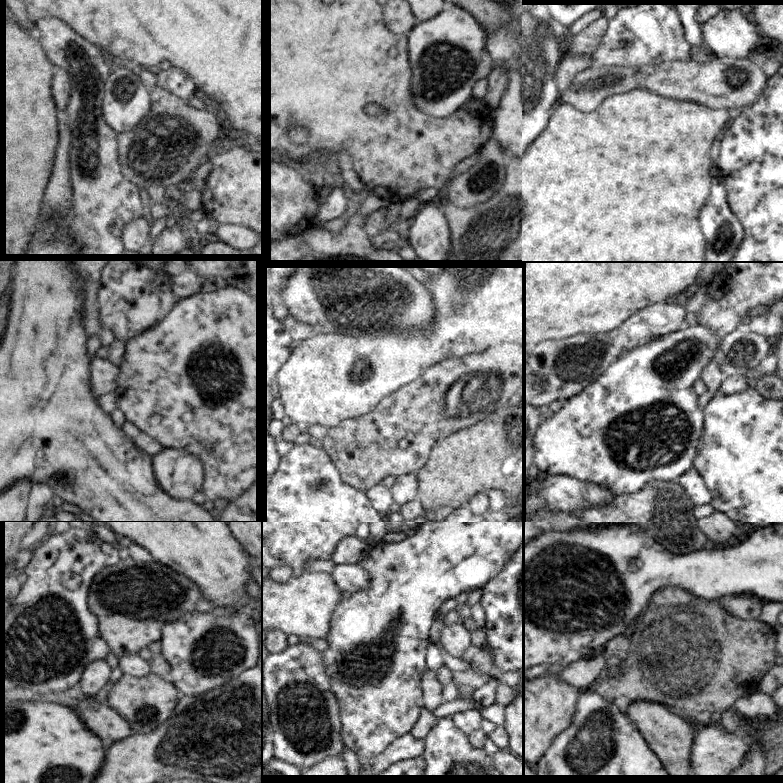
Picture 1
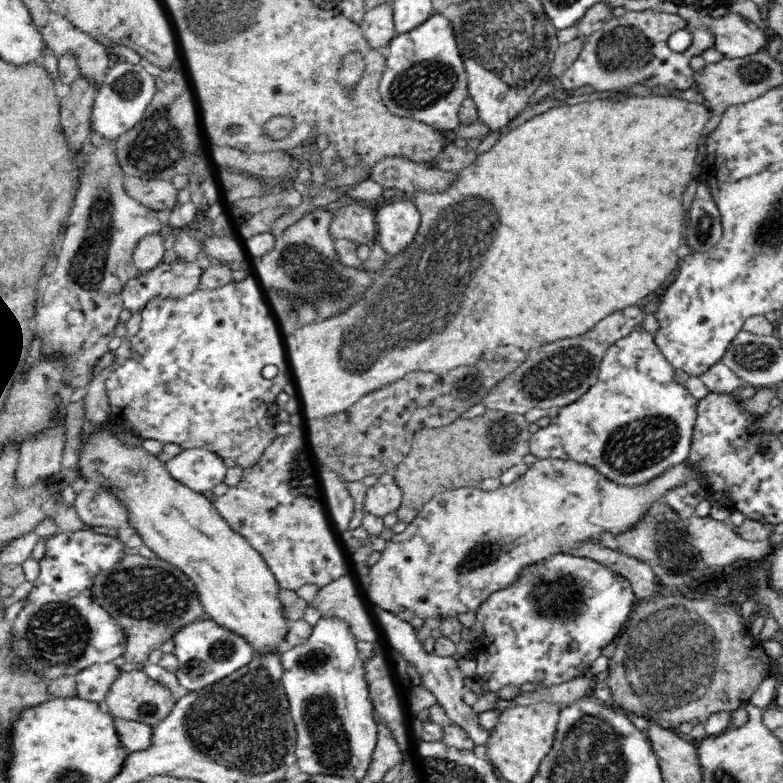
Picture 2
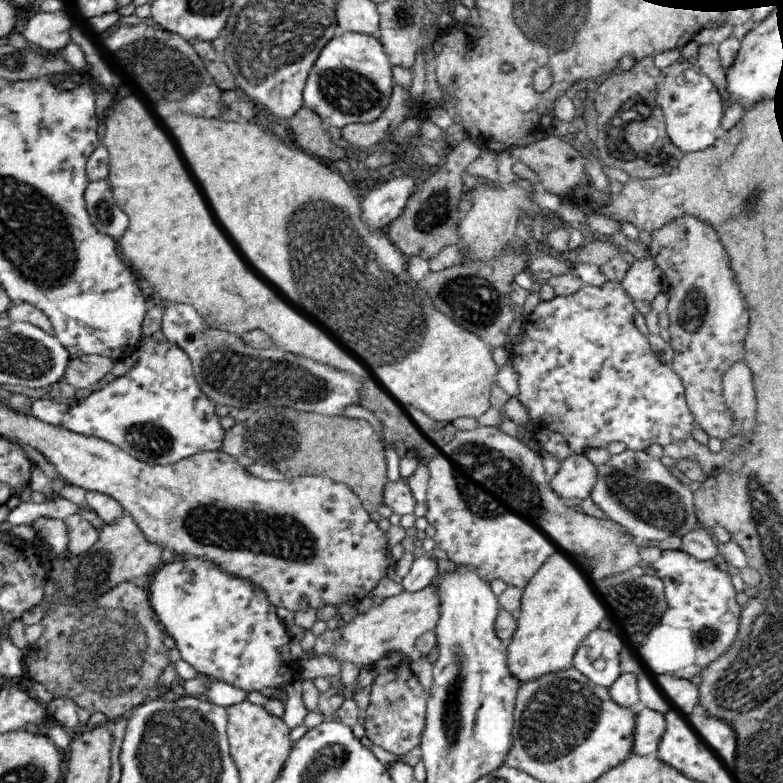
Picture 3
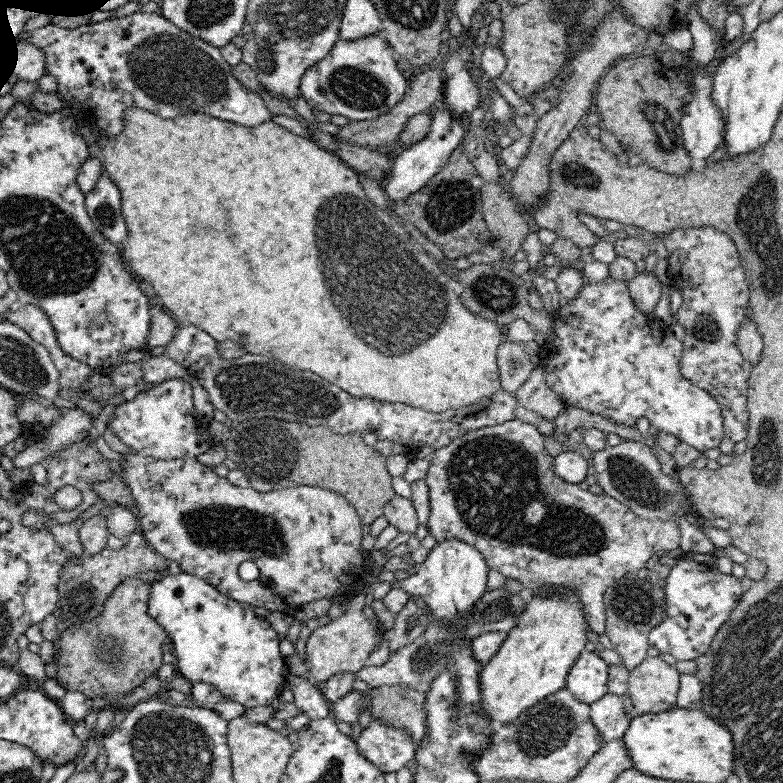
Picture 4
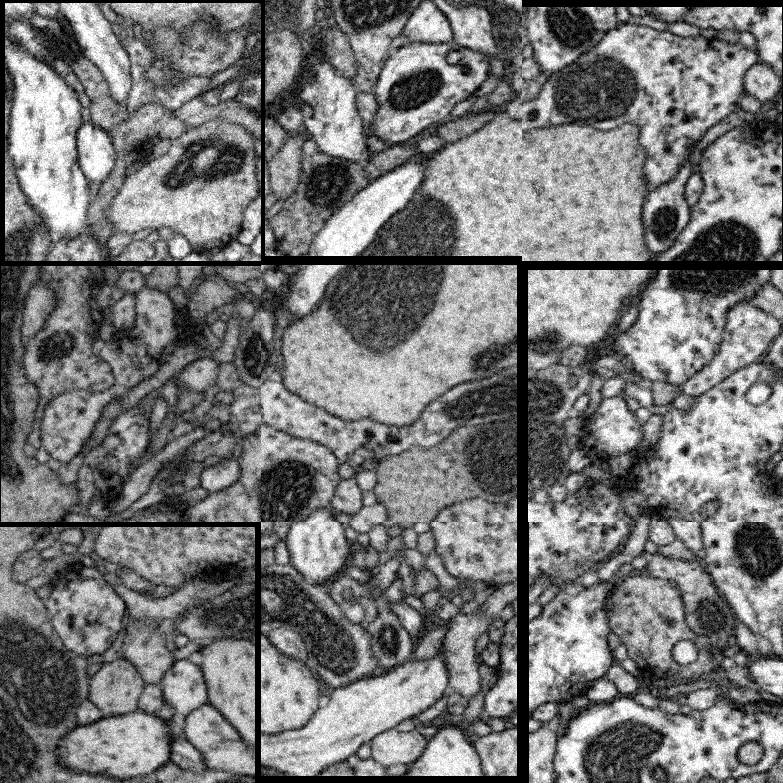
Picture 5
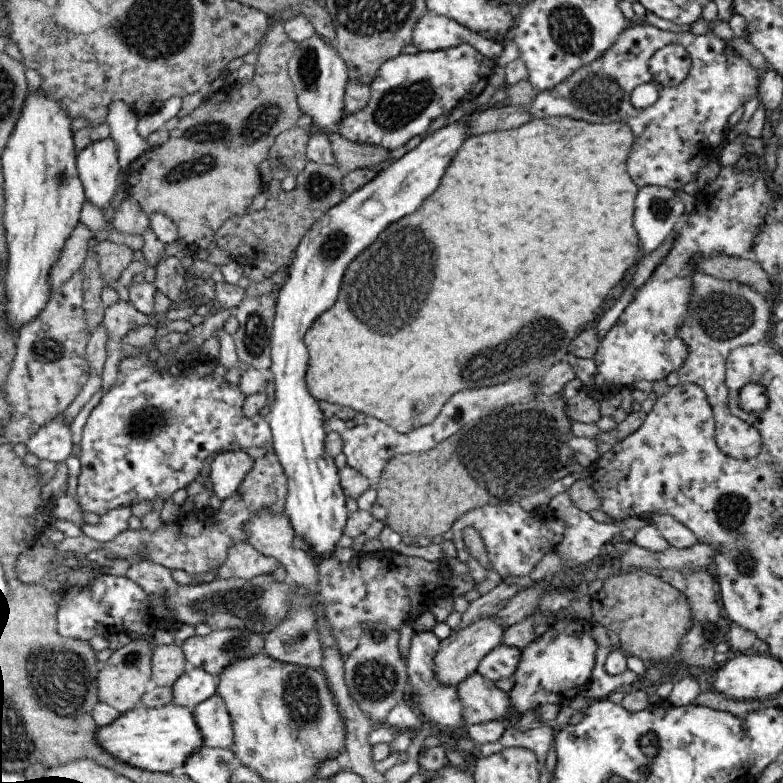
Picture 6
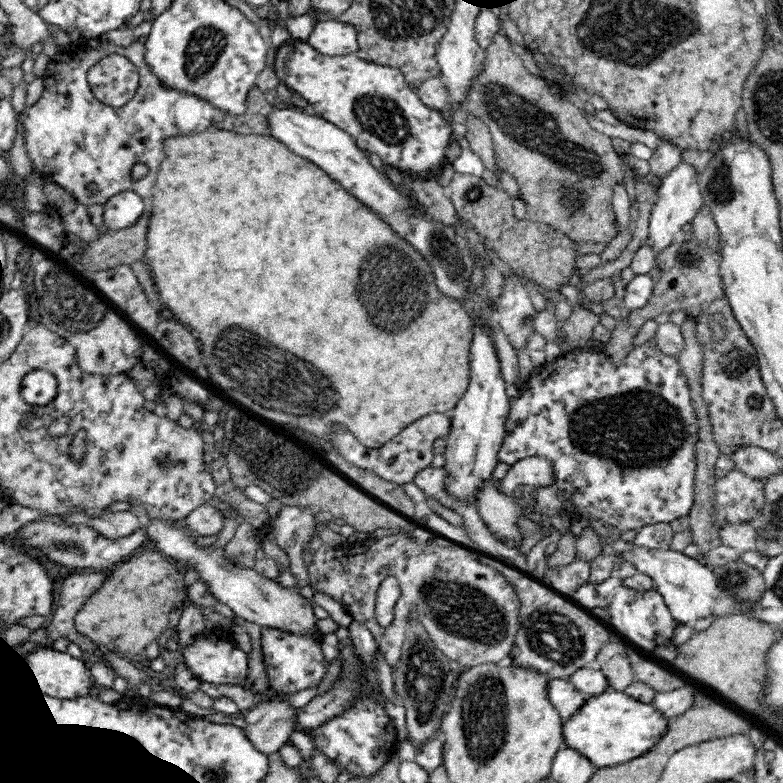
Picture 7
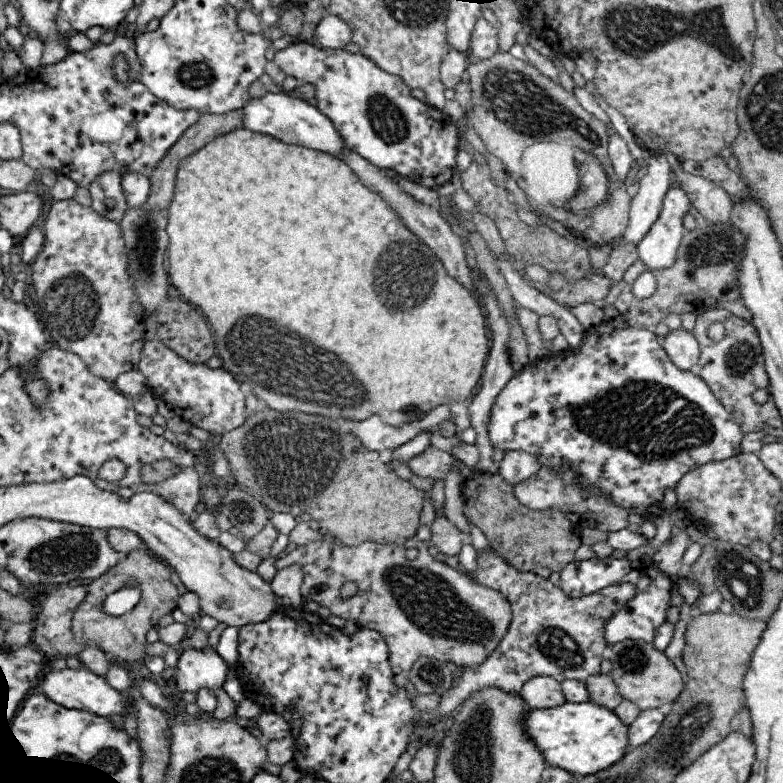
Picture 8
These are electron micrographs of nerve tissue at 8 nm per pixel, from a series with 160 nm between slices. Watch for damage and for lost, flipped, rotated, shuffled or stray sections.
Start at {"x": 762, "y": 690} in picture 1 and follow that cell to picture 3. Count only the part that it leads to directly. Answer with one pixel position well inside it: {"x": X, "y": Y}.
{"x": 15, "y": 766}

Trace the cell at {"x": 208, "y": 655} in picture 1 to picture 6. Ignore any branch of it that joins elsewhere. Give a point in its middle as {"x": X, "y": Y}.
{"x": 197, "y": 686}

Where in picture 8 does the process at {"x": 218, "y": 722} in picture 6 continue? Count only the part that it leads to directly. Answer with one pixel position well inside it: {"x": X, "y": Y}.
{"x": 541, "y": 693}

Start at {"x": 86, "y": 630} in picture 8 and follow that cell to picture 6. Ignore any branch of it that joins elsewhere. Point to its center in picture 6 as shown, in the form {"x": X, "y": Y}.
{"x": 650, "y": 617}

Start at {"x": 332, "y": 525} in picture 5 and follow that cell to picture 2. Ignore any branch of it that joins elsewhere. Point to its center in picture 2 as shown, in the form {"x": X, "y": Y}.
{"x": 336, "y": 718}

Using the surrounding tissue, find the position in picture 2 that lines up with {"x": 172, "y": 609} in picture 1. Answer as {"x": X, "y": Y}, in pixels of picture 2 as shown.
{"x": 175, "y": 606}

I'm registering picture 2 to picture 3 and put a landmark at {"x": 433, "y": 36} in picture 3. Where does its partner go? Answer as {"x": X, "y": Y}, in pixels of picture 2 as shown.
{"x": 334, "y": 33}

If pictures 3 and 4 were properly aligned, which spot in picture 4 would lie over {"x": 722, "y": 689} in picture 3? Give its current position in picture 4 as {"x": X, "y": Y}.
{"x": 732, "y": 681}

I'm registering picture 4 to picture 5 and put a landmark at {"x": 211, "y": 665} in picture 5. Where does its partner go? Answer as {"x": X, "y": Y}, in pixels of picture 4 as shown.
{"x": 565, "y": 660}

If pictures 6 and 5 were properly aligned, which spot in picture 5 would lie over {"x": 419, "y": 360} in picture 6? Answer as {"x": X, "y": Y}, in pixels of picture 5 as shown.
{"x": 413, "y": 364}

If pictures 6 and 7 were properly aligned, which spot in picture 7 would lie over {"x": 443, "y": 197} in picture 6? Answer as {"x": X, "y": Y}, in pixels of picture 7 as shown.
{"x": 333, "y": 206}

